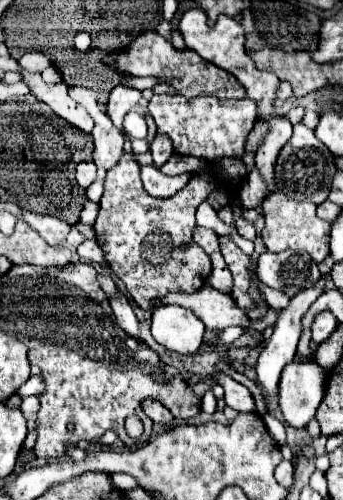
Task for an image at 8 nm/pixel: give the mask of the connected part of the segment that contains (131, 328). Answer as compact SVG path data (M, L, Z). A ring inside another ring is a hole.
M116 292L110 300L110 306L112 306L112 312L116 316L116 322L118 326L122 326L130 336L134 338L140 338L140 328L138 328L138 320L134 316L134 310L128 302L128 298L122 294L122 292Z

